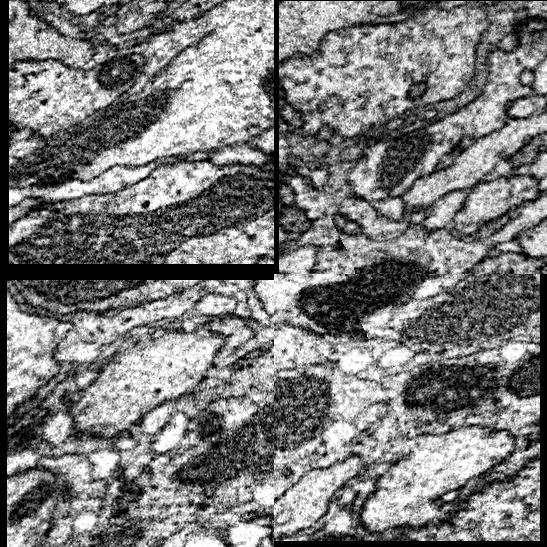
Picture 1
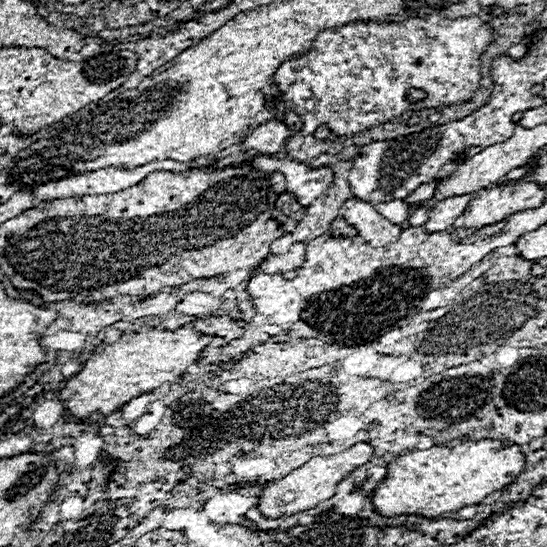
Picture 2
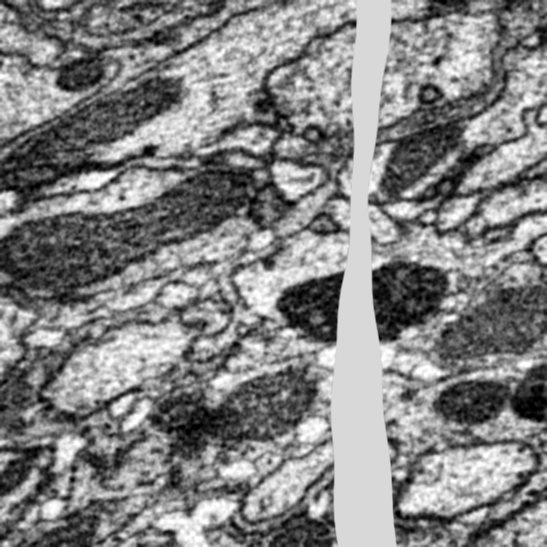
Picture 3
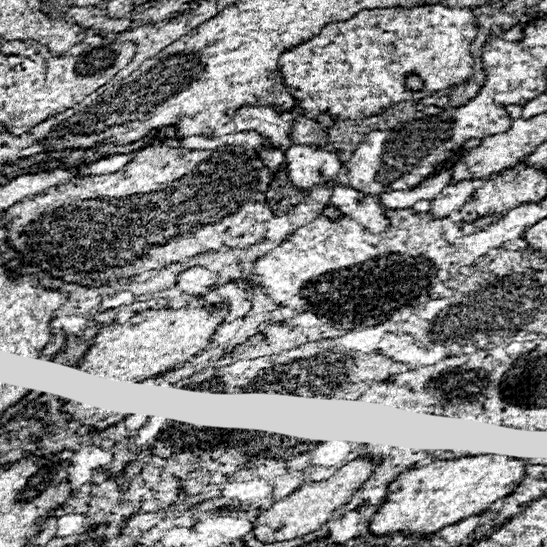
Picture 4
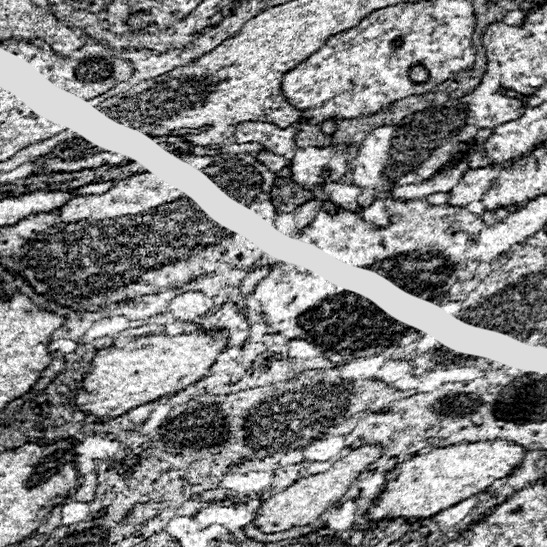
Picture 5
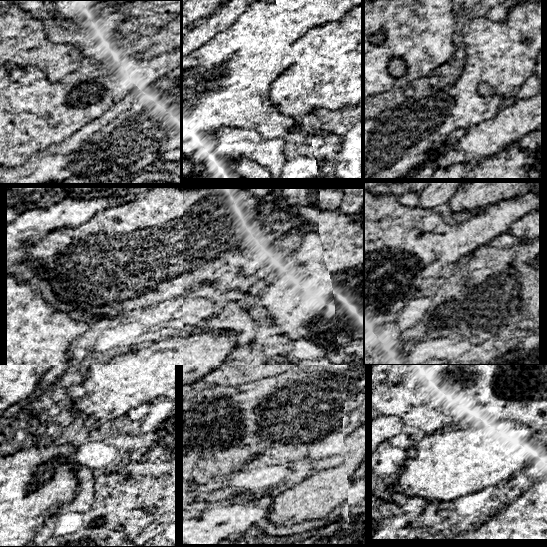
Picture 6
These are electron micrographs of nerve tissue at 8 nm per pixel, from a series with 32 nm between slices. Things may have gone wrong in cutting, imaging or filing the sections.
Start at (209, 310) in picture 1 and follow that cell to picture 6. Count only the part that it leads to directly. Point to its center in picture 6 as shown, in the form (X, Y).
(190, 313)

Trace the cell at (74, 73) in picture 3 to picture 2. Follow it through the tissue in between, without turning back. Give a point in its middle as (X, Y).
(29, 87)

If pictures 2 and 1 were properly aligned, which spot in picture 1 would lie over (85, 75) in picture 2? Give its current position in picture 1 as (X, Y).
(95, 83)

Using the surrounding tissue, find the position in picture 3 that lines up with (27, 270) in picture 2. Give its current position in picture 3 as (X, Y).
(7, 270)

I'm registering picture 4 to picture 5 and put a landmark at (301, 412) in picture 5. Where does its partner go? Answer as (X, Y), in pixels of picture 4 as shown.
(308, 378)

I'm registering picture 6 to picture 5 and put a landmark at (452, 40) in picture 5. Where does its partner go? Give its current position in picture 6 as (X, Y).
(434, 37)

